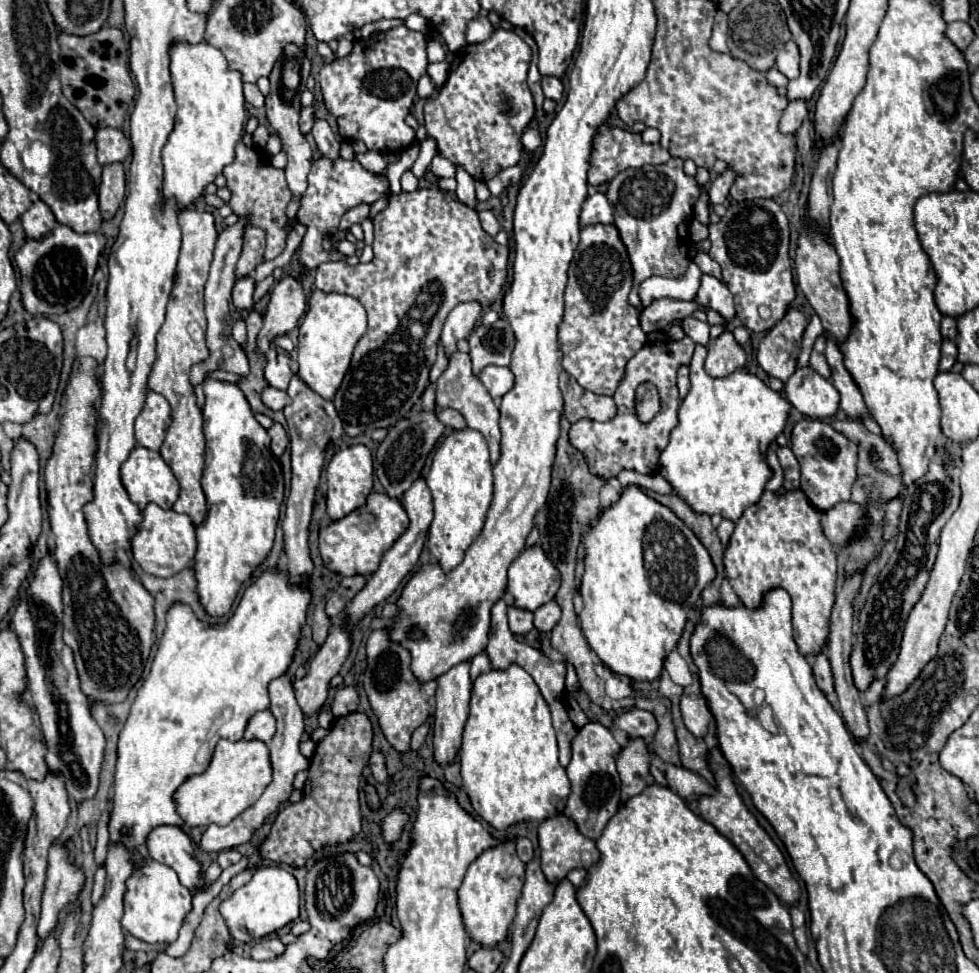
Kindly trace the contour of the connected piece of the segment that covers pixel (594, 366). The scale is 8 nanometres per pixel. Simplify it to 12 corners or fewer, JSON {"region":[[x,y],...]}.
{"region":[[613,224],[581,228],[559,342],[581,388],[613,396],[647,342]]}

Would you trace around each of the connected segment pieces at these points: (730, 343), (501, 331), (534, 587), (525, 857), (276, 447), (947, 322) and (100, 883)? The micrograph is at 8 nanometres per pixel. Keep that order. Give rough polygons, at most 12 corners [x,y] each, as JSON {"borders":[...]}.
{"borders":[[[729,330],[711,340],[705,372],[715,378],[743,368],[747,354]],[[507,320],[475,326],[473,372],[509,366],[515,336]],[[535,544],[509,566],[507,592],[533,612],[555,598],[559,570]],[[513,838],[519,858],[527,862],[535,856],[531,840]],[[281,424],[269,428],[271,450],[279,456],[285,452],[289,438]],[[943,316],[941,334],[953,342],[957,336],[957,320]],[[101,864],[95,872],[93,904],[103,896],[105,866]]]}

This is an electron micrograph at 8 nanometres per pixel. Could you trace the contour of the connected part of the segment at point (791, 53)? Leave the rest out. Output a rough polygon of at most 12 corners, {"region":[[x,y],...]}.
{"region":[[789,40],[777,54],[777,68],[787,78],[799,76],[799,48]]}

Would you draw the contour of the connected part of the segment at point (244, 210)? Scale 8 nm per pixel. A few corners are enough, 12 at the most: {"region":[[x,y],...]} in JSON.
{"region":[[237,144],[223,176],[233,214],[267,234],[265,260],[287,242],[291,190],[263,150]]}

